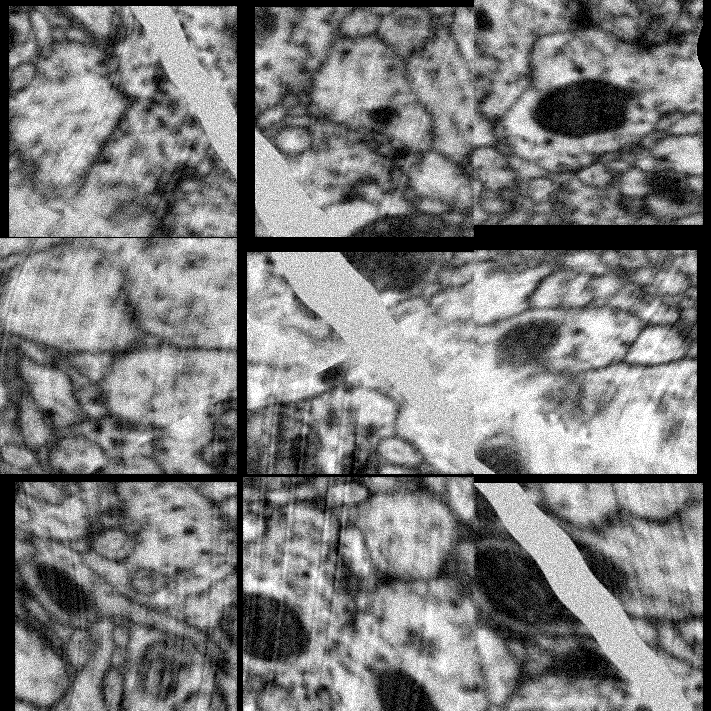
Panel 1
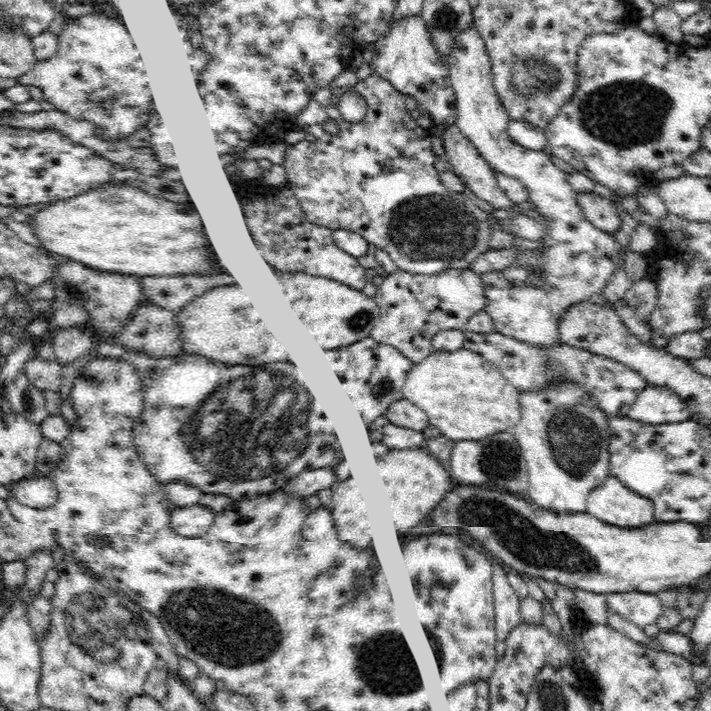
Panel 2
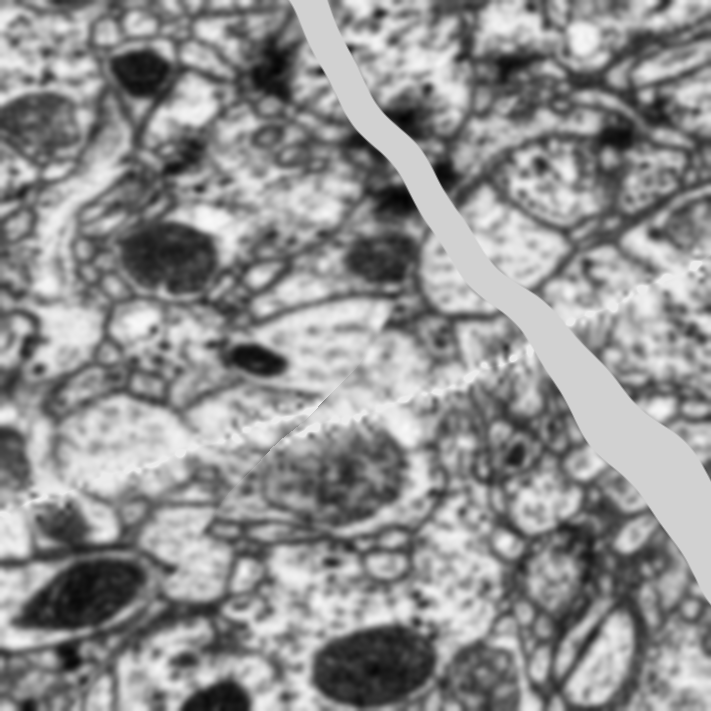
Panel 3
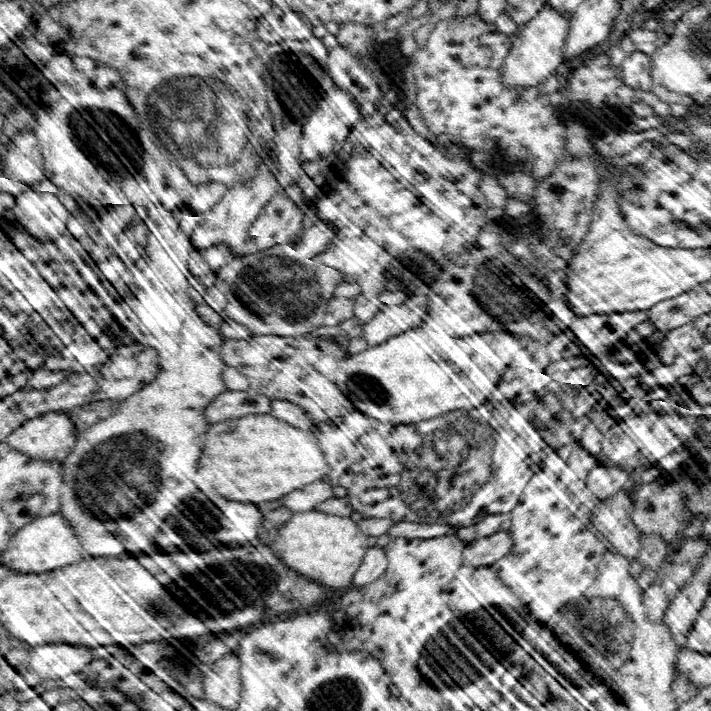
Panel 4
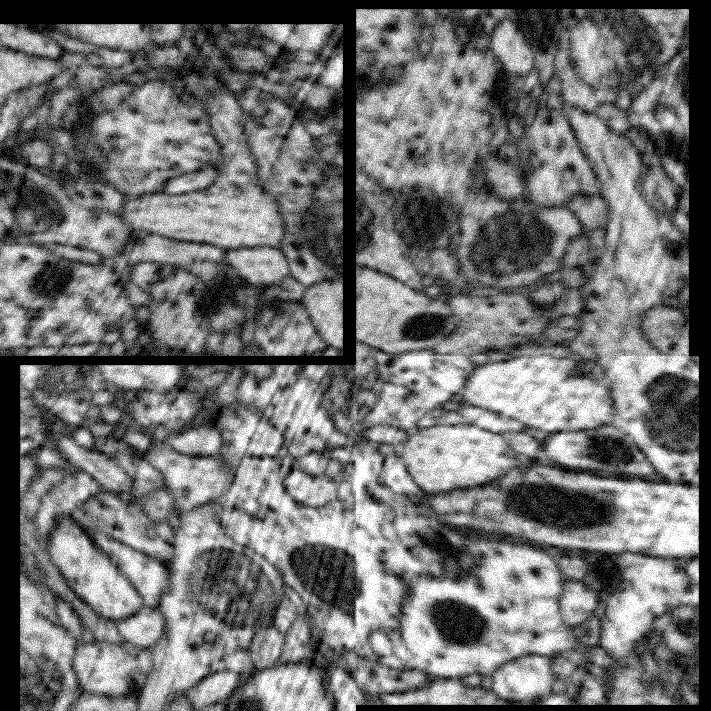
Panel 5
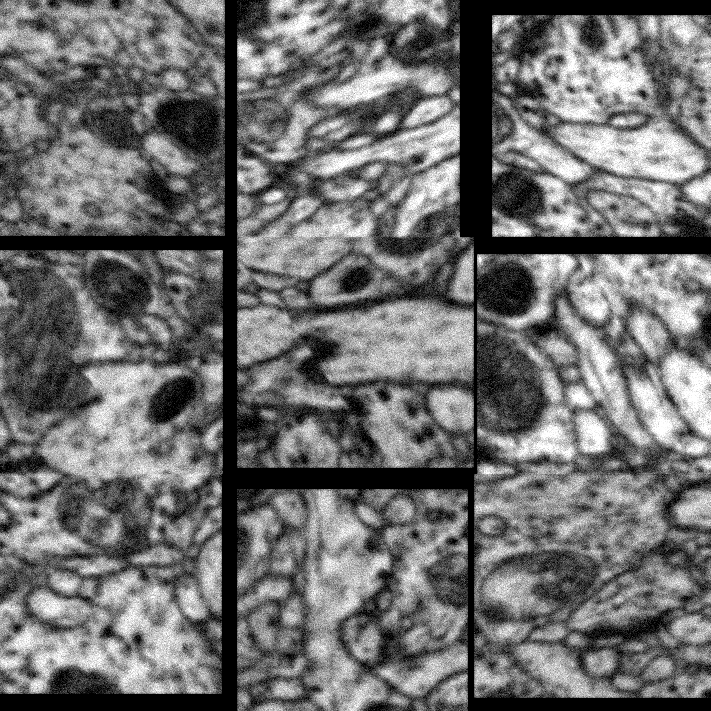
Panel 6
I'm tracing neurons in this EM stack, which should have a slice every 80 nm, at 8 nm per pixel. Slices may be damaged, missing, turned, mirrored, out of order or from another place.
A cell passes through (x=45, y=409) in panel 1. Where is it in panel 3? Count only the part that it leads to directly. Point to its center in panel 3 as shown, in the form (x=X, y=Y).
(x=474, y=344)

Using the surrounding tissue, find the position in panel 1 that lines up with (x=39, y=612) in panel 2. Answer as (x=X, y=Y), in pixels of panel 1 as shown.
(x=109, y=677)

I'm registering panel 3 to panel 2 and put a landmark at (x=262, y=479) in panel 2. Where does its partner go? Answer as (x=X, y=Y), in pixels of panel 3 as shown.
(x=318, y=523)

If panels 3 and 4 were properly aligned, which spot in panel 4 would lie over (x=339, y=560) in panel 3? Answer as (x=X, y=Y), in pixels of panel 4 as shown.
(x=444, y=553)

